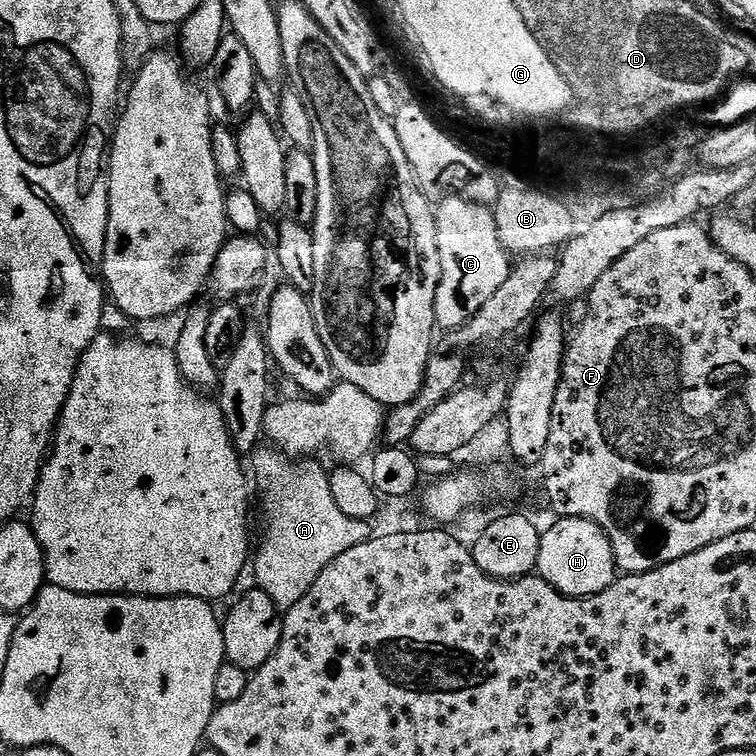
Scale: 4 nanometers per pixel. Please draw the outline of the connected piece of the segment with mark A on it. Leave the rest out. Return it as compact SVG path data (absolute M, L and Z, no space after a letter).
M260 446L250 456L250 472L255 487L257 484L264 495L264 508L268 511L264 545L254 556L255 583L270 594L277 608L287 610L302 602L318 574L322 574L338 554L346 554L350 546L369 539L369 525L358 518L346 518L346 514L338 510L338 502L334 502L334 494L330 494L329 473L312 460L295 464L286 453Z

